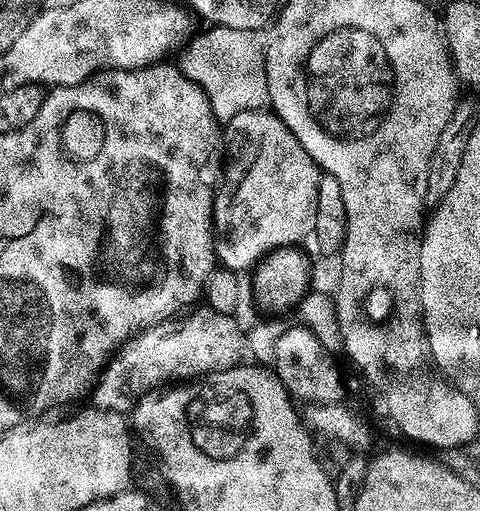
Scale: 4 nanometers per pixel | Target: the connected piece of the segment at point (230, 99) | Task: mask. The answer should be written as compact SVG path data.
M234 28L208 29L209 34L194 39L185 51L180 53L181 73L195 82L209 99L213 117L219 122L235 118L235 114L264 109L269 102L265 53L253 39L254 33Z

